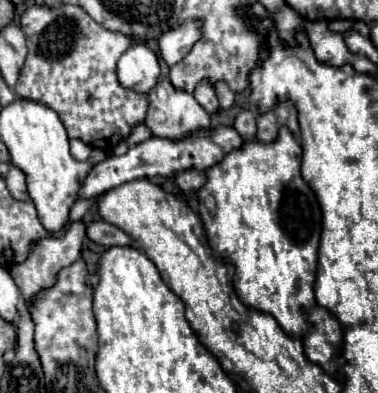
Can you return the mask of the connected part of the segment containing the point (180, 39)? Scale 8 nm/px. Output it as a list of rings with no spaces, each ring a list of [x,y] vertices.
[[[190,19],[186,23],[180,23],[176,29],[166,31],[158,41],[162,59],[170,67],[176,65],[192,49],[192,45],[200,39],[200,35],[202,35],[202,21],[200,19]]]

